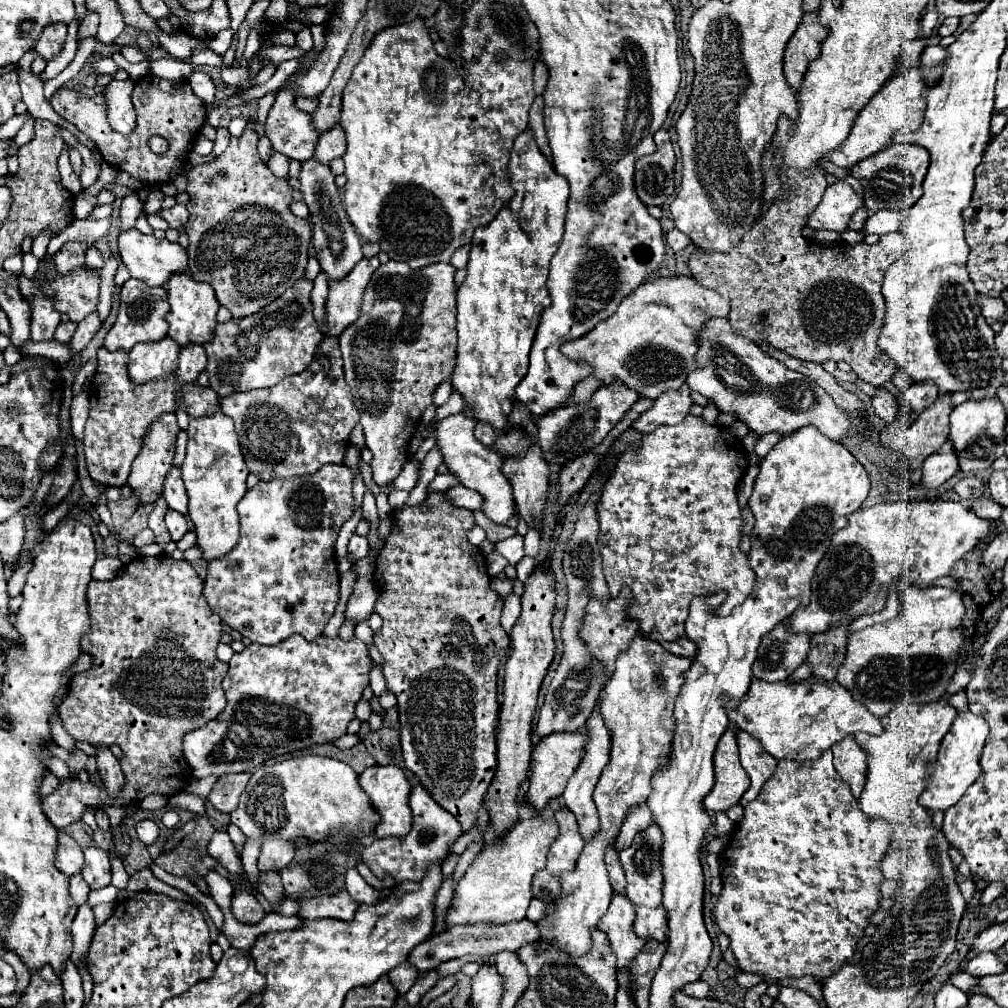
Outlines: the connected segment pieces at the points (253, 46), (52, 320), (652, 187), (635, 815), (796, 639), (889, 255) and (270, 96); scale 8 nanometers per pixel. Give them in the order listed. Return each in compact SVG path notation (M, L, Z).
M251 30L247 37L245 53L243 53L243 57L241 57L239 61L235 61L235 63L233 63L233 67L235 67L235 65L247 65L247 59L252 57L253 53L255 53L259 47L261 47L261 36L257 31Z
M43 295L33 297L31 307L31 341L49 341L55 335L61 313L57 313Z
M665 129L655 133L655 145L655 153L645 155L635 163L635 191L645 205L663 205L675 191L675 153Z
M641 803L641 807L635 807L635 809L631 811L631 815L627 815L625 823L621 825L621 831L619 831L619 835L617 835L617 849L621 851L621 849L625 849L627 845L631 845L635 833L641 831L641 829L645 829L651 821L653 821L653 817L649 815L647 803Z
M787 621L779 623L761 639L759 655L753 663L753 677L761 681L785 681L803 661L809 651L809 635L791 635L785 631Z
M809 171L809 173L803 173L803 175L789 175L793 179L793 187L797 187L797 193L793 199L789 201L779 201L775 203L773 207L767 209L765 215L759 217L759 221L751 227L751 231L747 231L743 235L743 239L727 253L709 253L709 251L701 251L701 247L695 247L693 253L691 253L691 259L689 259L689 269L691 269L691 275L697 283L701 283L703 287L707 289L713 289L725 297L731 299L731 311L729 311L729 319L731 319L731 325L737 333L741 333L745 339L747 339L747 325L757 325L759 327L759 333L763 339L769 339L769 343L777 349L783 349L787 351L789 355L793 357L799 357L799 359L805 359L805 361L815 361L815 363L823 363L827 359L833 359L833 361L847 361L851 365L851 369L857 373L857 377L865 379L867 383L879 387L883 385L885 381L889 381L893 377L893 373L897 371L897 365L877 347L877 337L879 337L879 331L883 327L883 315L885 315L885 303L883 303L883 295L881 295L881 283L883 283L883 277L885 277L885 271L887 267L895 261L895 257L901 255L903 247L905 247L905 235L901 235L901 231L897 233L887 233L887 235L881 235L881 239L875 243L875 245L867 245L867 243L855 243L855 245L849 245L845 241L835 241L831 245L821 245L813 239L805 239L801 235L801 230L807 224L807 217L809 213L815 209L815 207L820 203L823 191L827 187L827 181L825 181L825 171Z
M270 92L258 100L259 109L257 113L257 121L260 122L262 125L265 125L268 112L275 101L275 97L276 94L274 92Z

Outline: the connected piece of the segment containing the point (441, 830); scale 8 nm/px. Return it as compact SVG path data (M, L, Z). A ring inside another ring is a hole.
M423 785L413 787L411 797L411 811L413 813L413 827L405 837L385 837L375 839L371 845L363 847L361 861L377 875L377 877L391 877L395 881L395 887L405 881L421 881L429 869L429 865L443 861L451 855L451 845L461 837L463 829L461 823L449 811L445 811L431 795L425 791Z

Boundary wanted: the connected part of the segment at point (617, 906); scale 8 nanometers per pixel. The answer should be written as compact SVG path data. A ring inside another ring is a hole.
M613 893L607 915L597 925L599 931L611 941L611 949L617 955L617 967L629 967L629 961L643 949L645 939L637 939L633 931L635 907L623 893Z

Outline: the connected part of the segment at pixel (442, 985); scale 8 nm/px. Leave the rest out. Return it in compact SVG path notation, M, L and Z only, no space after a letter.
M449 975L449 977L439 980L437 984L422 997L421 1005L425 1007L425 1005L428 1005L440 995L450 990L454 985L455 975Z

